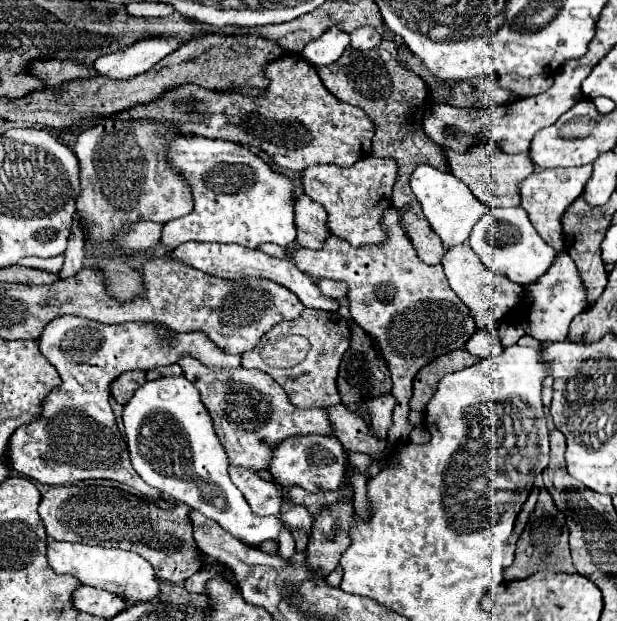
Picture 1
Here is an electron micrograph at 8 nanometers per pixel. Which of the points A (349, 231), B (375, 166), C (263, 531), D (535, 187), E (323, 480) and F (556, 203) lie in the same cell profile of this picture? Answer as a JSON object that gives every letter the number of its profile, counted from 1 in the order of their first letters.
{"A":1,"B":1,"C":2,"D":3,"E":4,"F":3}

